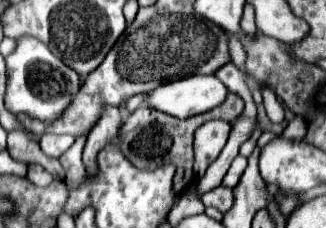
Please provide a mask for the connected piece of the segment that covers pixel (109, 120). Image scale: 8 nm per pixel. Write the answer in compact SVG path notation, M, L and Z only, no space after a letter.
M106 105L98 119L100 121L96 121L88 133L88 143L84 147L84 157L82 157L86 169L92 173L96 171L96 153L118 133L118 129L122 125L122 115L120 115L118 107Z

